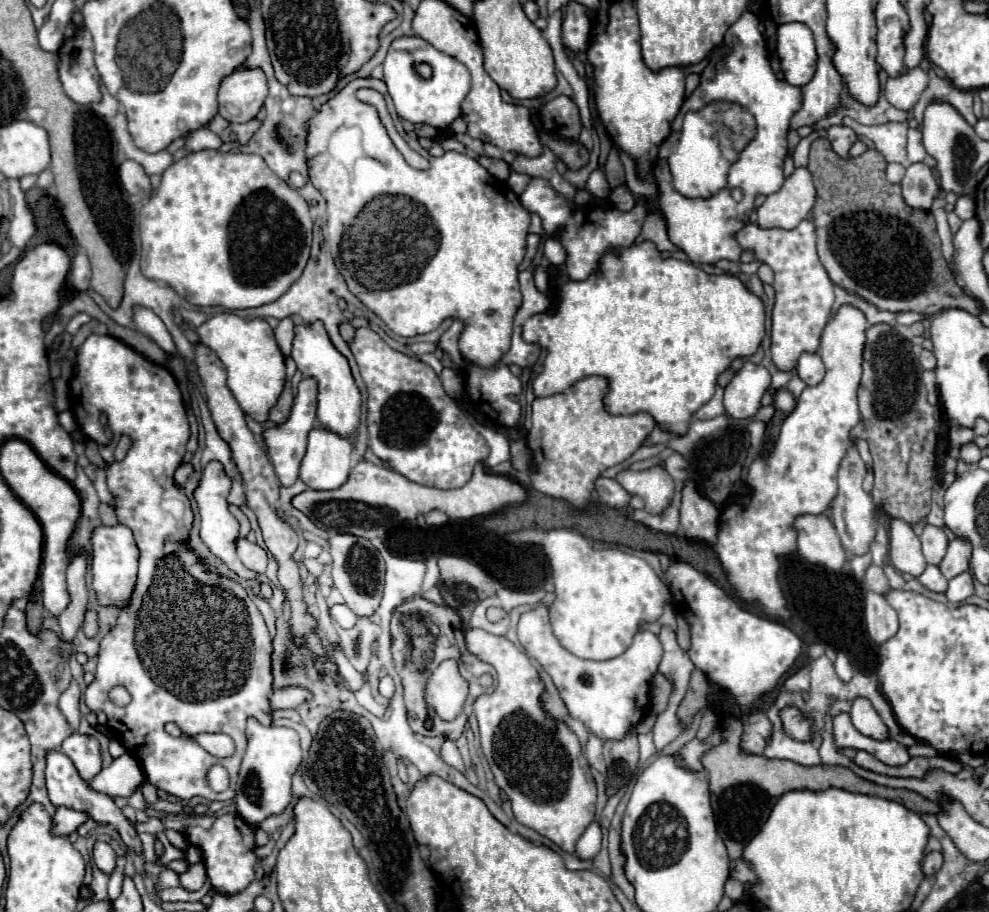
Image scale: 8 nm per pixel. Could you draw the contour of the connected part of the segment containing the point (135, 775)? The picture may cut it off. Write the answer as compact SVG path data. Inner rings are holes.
M123 754L115 758L107 768L103 768L89 784L109 796L129 796L139 788L143 780L145 776L137 760L133 760L129 754Z

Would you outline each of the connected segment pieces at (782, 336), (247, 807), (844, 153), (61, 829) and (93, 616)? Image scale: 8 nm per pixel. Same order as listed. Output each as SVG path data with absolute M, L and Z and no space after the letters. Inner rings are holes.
M803 220L793 230L763 230L757 224L747 224L735 234L743 250L753 252L755 260L767 264L775 272L775 306L771 328L771 356L779 370L795 370L801 352L815 352L825 324L833 308L833 282L817 258L815 224Z
M257 720L247 722L247 750L243 756L239 782L237 782L237 812L249 824L257 826L269 816L281 814L293 800L291 780L297 768L301 766L303 754L299 746L299 734L293 728L279 726L261 726Z
M831 126L831 128L827 130L827 138L829 138L833 150L835 150L841 158L849 158L849 150L851 150L851 146L855 144L857 134L855 134L851 128L847 128L847 126Z
M57 808L55 816L53 816L53 832L61 834L61 836L69 836L71 832L77 830L79 824L83 824L87 820L87 816L83 812L73 812L71 808Z
M85 610L85 622L83 622L83 634L87 638L93 638L99 630L99 618L97 618L97 612L95 610Z

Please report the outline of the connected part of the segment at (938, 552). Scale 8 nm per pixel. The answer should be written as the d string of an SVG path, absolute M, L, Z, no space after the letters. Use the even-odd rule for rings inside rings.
M925 524L923 534L921 534L921 544L923 544L923 556L925 556L925 560L929 564L939 566L939 562L943 560L943 556L947 552L949 538L947 538L947 532L943 528Z

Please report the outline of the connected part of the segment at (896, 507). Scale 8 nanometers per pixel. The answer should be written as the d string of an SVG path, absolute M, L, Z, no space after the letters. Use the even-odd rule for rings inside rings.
M873 324L865 330L867 340L863 348L863 378L859 386L859 410L865 424L865 438L869 442L869 450L873 456L873 502L887 512L891 518L905 520L907 524L917 524L927 518L931 506L931 490L933 490L933 464L935 464L935 420L933 406L927 402L927 390L921 382L921 368L917 362L917 354L909 340L895 332L889 324Z

